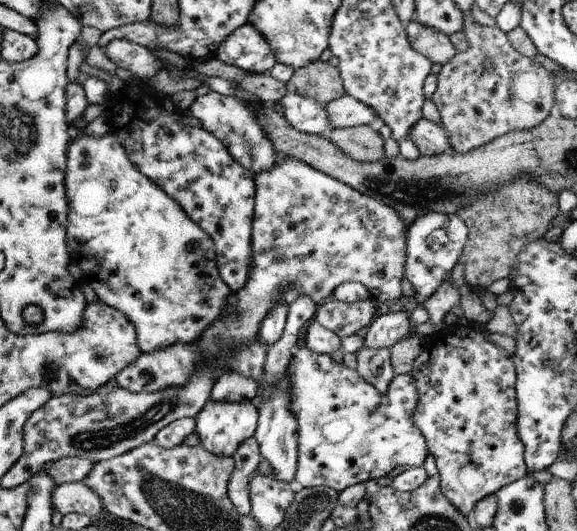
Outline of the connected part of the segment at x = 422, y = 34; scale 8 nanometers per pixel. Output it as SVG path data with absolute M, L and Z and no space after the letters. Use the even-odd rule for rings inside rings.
M415 19L407 23L406 33L411 46L433 64L446 65L457 53L449 36L426 27Z

